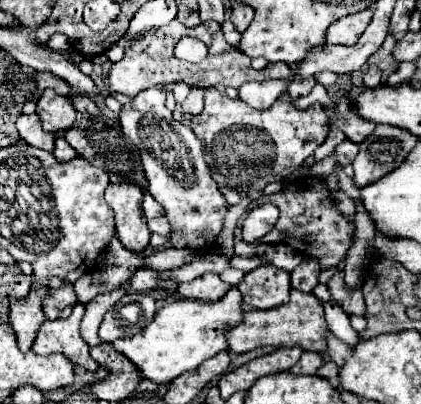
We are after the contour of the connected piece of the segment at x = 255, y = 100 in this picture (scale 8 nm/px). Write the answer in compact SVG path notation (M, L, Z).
M265 80L265 82L247 82L239 88L239 98L253 108L269 108L283 92L287 92L289 82L285 80Z

